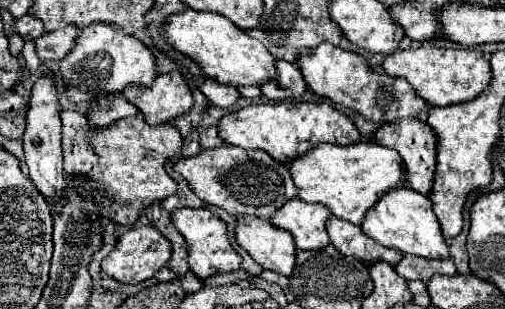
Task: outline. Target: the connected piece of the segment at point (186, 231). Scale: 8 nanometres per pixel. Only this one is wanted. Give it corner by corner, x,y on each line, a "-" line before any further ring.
181,207
181,209
175,209
171,213
171,221
187,243
187,253
189,253
187,261
189,261
191,271
199,279
207,279
213,273
221,273
221,271
237,271
241,267
241,257
235,253
235,249
231,247
231,243
227,239
225,223
219,217
215,217
209,209
205,209
205,207
201,207
201,209

